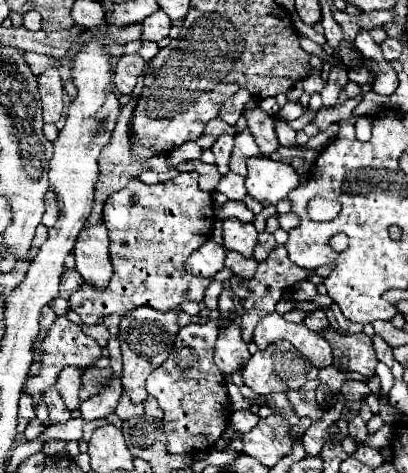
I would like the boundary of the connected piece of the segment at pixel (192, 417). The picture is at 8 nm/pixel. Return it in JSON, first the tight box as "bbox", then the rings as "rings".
{"bbox":[147,321,231,455],"rings":[[[215,321],[181,327],[173,345],[173,353],[147,377],[147,391],[159,401],[159,407],[165,413],[163,423],[167,433],[167,451],[173,455],[211,451],[227,429],[231,407],[225,389],[225,377],[211,361],[217,333],[219,327]]]}

